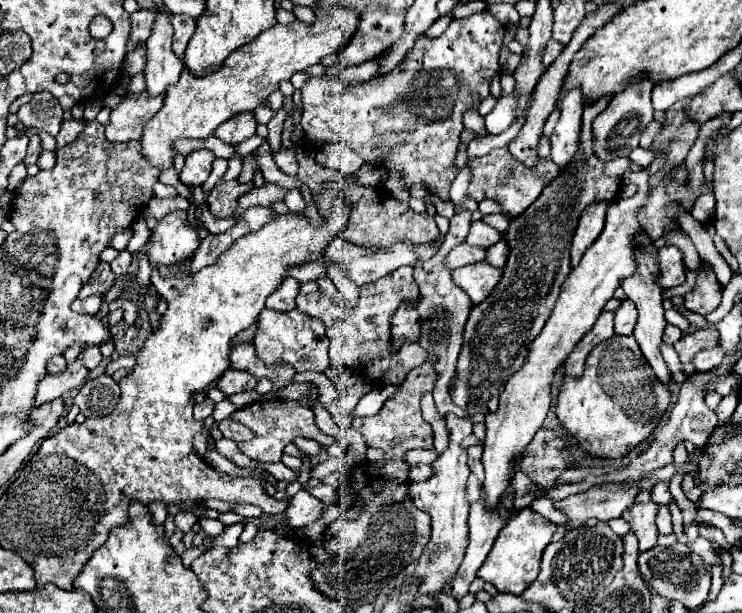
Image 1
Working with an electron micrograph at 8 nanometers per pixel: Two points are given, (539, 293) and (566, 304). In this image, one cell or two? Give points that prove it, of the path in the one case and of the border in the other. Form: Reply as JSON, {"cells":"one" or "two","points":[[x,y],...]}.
{"cells":"two","points":[[530,349],[532,342],[541,334],[543,327],[547,324],[548,318],[555,308],[556,298],[559,298],[560,286],[563,286],[572,268]]}

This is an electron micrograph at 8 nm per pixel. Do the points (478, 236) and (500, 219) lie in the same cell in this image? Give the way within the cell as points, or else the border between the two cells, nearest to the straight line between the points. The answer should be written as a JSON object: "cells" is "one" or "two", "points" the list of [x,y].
{"cells":"two","points":[[482,220],[485,221],[488,225],[490,225],[490,227],[494,227],[494,229],[497,229],[500,233],[502,233],[503,236]]}

